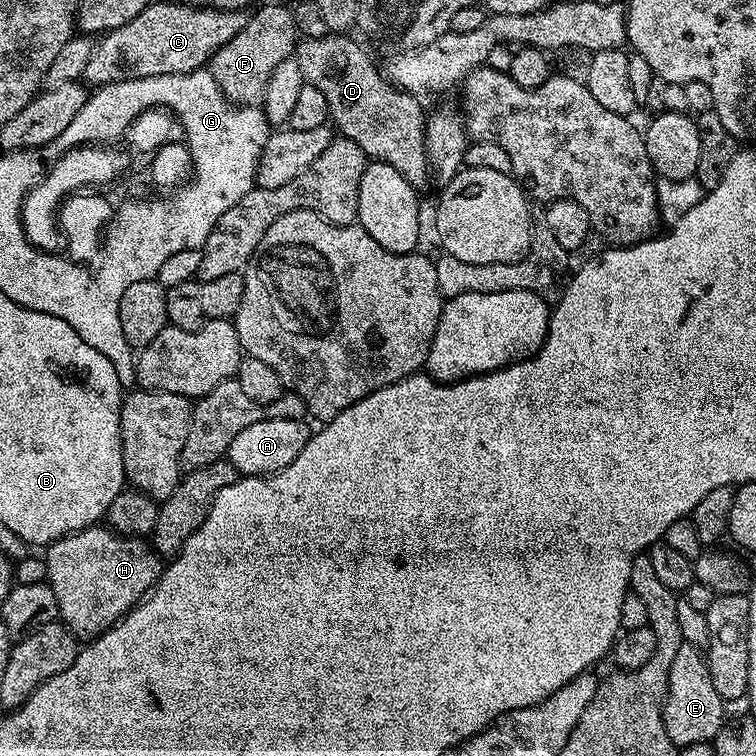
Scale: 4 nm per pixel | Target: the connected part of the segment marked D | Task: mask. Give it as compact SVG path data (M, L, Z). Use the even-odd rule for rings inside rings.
M339 33L316 39L305 37L297 43L294 59L302 70L305 83L314 86L325 95L329 121L337 133L347 140L354 141L371 161L386 162L406 178L412 188L422 190L428 182L428 176L430 180L428 151L425 148L427 113L418 102L419 97L389 83L379 67L374 66L367 52L352 38Z

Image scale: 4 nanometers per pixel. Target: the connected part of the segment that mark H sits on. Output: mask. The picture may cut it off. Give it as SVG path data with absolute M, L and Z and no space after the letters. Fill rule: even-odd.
M108 526L84 528L64 536L47 545L45 552L46 582L58 598L59 619L78 638L101 636L147 597L162 571L161 557L143 539L122 536Z

